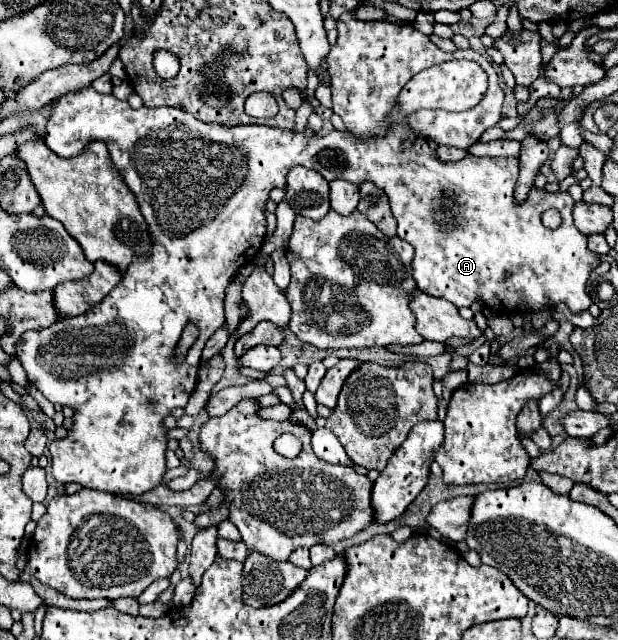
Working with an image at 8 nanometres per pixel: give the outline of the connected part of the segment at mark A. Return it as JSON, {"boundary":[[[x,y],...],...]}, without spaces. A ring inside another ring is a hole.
{"boundary":[[[452,60],[444,62],[440,66],[432,66],[428,70],[422,70],[420,74],[416,74],[400,92],[396,106],[392,110],[392,114],[388,116],[388,128],[382,136],[376,138],[358,138],[356,134],[352,134],[350,130],[332,130],[326,136],[318,136],[316,132],[312,132],[310,136],[306,132],[298,132],[298,130],[284,130],[284,128],[276,128],[276,126],[258,126],[258,124],[244,124],[244,126],[224,126],[224,124],[208,124],[202,120],[196,120],[192,114],[180,110],[180,108],[130,108],[130,104],[126,100],[118,100],[112,94],[100,94],[96,90],[92,90],[92,86],[66,94],[62,96],[54,108],[52,114],[48,118],[48,126],[46,126],[46,146],[58,154],[68,158],[75,157],[83,152],[85,147],[92,142],[92,140],[102,140],[106,142],[112,162],[116,164],[116,168],[120,170],[122,178],[126,180],[128,188],[134,192],[134,196],[138,198],[140,204],[140,212],[144,214],[150,234],[152,234],[152,254],[148,254],[148,258],[136,258],[136,262],[132,262],[132,266],[128,266],[124,278],[120,280],[120,284],[116,286],[116,290],[112,290],[112,294],[108,294],[106,300],[102,300],[100,304],[92,306],[92,310],[84,312],[82,316],[76,318],[66,318],[66,320],[58,320],[54,322],[50,328],[44,328],[40,332],[28,332],[24,334],[24,338],[20,338],[20,342],[16,344],[16,352],[18,352],[18,360],[24,366],[28,380],[52,402],[52,404],[60,404],[60,406],[70,406],[74,410],[74,424],[68,430],[68,434],[60,440],[54,440],[50,444],[50,456],[52,456],[52,476],[60,482],[60,484],[82,484],[86,488],[96,488],[96,490],[106,490],[112,494],[132,494],[132,496],[142,496],[150,490],[154,490],[156,486],[162,484],[164,476],[166,476],[166,450],[168,450],[168,428],[164,426],[164,418],[174,410],[174,408],[184,408],[190,394],[196,388],[196,380],[198,380],[198,370],[200,370],[200,356],[204,350],[206,340],[224,324],[224,296],[226,296],[226,288],[232,280],[232,276],[238,272],[240,266],[254,262],[254,258],[260,254],[260,248],[266,240],[266,202],[270,198],[270,192],[274,188],[286,188],[286,172],[290,172],[294,166],[306,166],[310,170],[320,172],[328,182],[342,178],[348,180],[352,184],[360,184],[364,180],[374,182],[378,188],[382,188],[386,192],[386,196],[390,198],[390,206],[392,206],[392,214],[398,222],[398,236],[406,242],[410,242],[414,246],[414,260],[412,260],[412,274],[416,280],[416,286],[436,298],[446,298],[448,302],[452,302],[454,306],[470,306],[472,302],[484,302],[484,308],[488,308],[490,312],[498,314],[498,316],[512,316],[516,312],[542,312],[542,310],[550,310],[556,308],[558,304],[566,304],[572,312],[584,312],[588,310],[588,306],[592,304],[592,298],[586,290],[586,282],[590,278],[590,274],[602,264],[600,254],[594,254],[592,250],[588,250],[588,238],[584,234],[580,234],[580,230],[576,230],[574,226],[574,218],[572,218],[572,210],[574,210],[574,200],[568,192],[546,192],[542,188],[532,186],[530,188],[530,196],[524,204],[518,204],[514,200],[514,186],[516,186],[516,178],[518,178],[518,160],[508,156],[508,158],[480,158],[480,156],[468,156],[464,160],[458,162],[440,162],[440,158],[436,156],[436,150],[432,150],[428,146],[428,140],[422,138],[420,134],[416,134],[410,126],[408,126],[408,116],[414,114],[420,108],[434,108],[434,106],[448,106],[448,94],[454,94],[452,88],[458,88],[458,94],[470,94],[468,100],[474,100],[474,106],[484,98],[486,88],[488,88],[488,78],[486,72],[482,70],[480,64],[472,62],[472,60]],[[550,208],[556,208],[562,214],[562,224],[556,230],[550,230],[542,224],[542,214]],[[504,272],[510,272],[510,278],[504,278]],[[188,322],[192,322],[200,334],[198,340],[190,346],[190,350],[186,352],[186,356],[182,358],[182,364],[176,364],[176,348],[178,348],[178,340],[180,334],[184,332],[184,328],[188,326]],[[84,362],[116,362],[110,364],[106,368],[96,368],[92,372],[84,374]]]}

